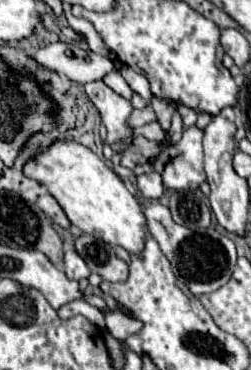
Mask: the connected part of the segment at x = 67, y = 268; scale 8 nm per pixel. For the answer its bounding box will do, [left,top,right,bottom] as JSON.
[64,249,90,281]

